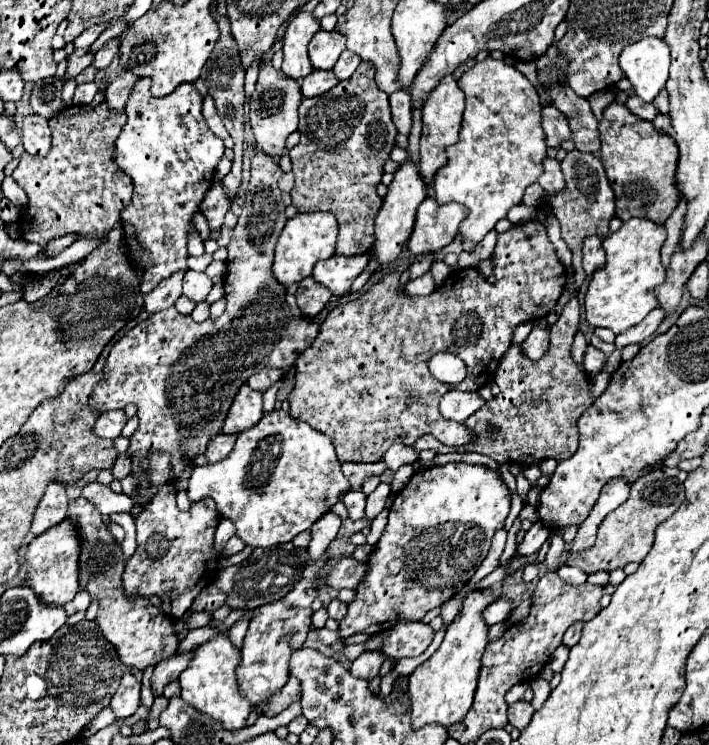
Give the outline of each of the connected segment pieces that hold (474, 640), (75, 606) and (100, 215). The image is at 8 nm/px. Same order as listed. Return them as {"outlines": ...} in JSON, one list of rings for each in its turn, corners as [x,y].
{"outlines":[[[[472,591],[462,603],[462,609],[448,625],[442,645],[436,653],[418,665],[418,669],[408,677],[408,691],[412,699],[412,727],[420,729],[428,723],[440,723],[450,727],[462,721],[472,705],[476,681],[480,675],[480,661],[488,645],[488,625],[482,617],[482,611],[496,601],[494,591]]],[[[78,591],[76,597],[74,597],[70,603],[64,605],[66,615],[74,615],[76,611],[86,611],[88,605],[90,605],[90,601],[92,601],[92,597],[90,597],[88,591]]],[[[106,101],[98,107],[68,107],[48,121],[52,129],[50,153],[44,159],[24,153],[18,169],[12,173],[30,199],[20,221],[24,241],[46,245],[62,233],[98,237],[106,235],[120,221],[120,211],[132,199],[132,179],[114,161],[114,143],[124,121],[124,109],[112,113]]]]}

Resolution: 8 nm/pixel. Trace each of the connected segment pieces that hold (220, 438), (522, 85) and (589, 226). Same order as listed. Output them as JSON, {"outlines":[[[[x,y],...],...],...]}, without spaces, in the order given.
{"outlines":[[[[218,433],[216,437],[212,437],[212,441],[208,443],[208,449],[206,449],[208,463],[218,463],[224,457],[228,457],[228,453],[234,447],[234,441],[236,441],[236,435],[226,435],[226,433]]],[[[486,57],[468,69],[460,81],[460,89],[466,95],[466,111],[462,117],[460,141],[448,147],[448,163],[434,177],[434,191],[438,203],[456,201],[470,209],[470,215],[460,225],[460,235],[474,243],[480,243],[494,225],[506,217],[508,209],[520,205],[528,185],[536,183],[542,173],[542,161],[546,157],[546,141],[542,129],[542,103],[536,87],[512,65]]],[[[578,149],[570,151],[566,159],[562,161],[562,171],[566,173],[566,191],[546,197],[546,207],[558,217],[562,225],[562,239],[568,245],[568,249],[574,255],[574,269],[582,269],[582,245],[584,237],[598,235],[598,237],[608,237],[608,223],[614,217],[614,193],[612,187],[606,179],[604,167],[600,159],[592,153],[582,153]]]]}

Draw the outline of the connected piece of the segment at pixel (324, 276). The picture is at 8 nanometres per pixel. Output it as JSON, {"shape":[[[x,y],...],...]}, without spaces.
{"shape":[[[334,255],[326,261],[318,261],[314,265],[314,273],[312,277],[328,287],[336,297],[348,293],[352,281],[366,269],[370,261],[370,255],[352,255],[352,257],[344,257],[344,255]]]}

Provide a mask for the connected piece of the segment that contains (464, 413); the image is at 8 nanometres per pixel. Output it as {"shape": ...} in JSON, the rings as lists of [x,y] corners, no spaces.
{"shape":[[[448,391],[440,401],[440,413],[444,419],[452,419],[464,423],[472,413],[476,413],[486,401],[480,393],[462,393],[462,391]]]}

